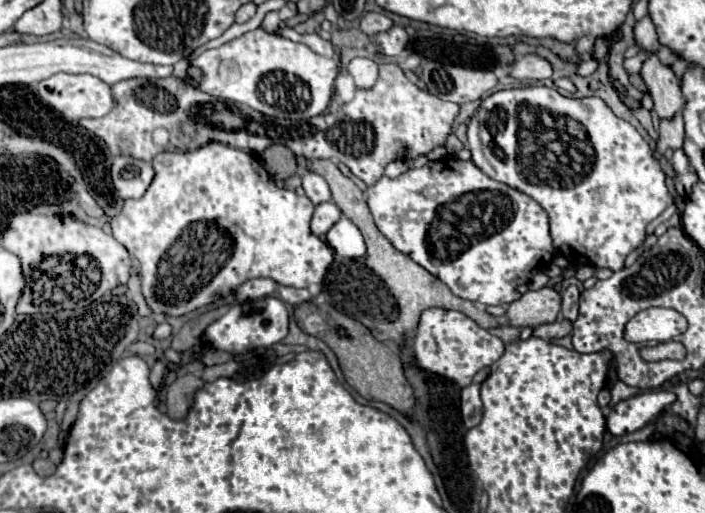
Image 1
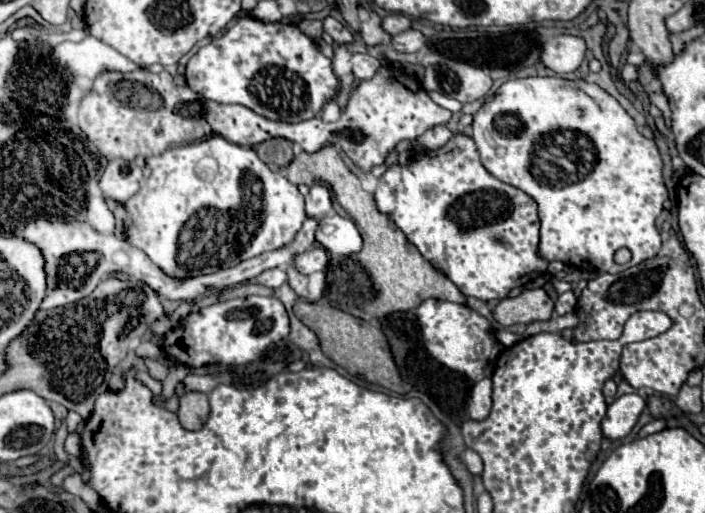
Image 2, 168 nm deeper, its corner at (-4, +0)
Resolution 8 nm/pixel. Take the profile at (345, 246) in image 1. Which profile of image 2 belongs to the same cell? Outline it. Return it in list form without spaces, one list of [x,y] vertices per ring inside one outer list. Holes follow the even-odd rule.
[[[337,213],[325,215],[317,229],[317,241],[329,251],[329,255],[353,255],[363,247],[363,237],[355,223]]]

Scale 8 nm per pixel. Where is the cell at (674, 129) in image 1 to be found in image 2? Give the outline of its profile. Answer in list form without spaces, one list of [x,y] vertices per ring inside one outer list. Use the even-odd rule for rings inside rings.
[[[651,93],[649,97],[651,97],[651,103],[653,103],[653,105],[657,105],[657,107],[661,109],[663,119],[665,119],[665,125],[671,129],[671,107],[669,107],[667,97],[665,97],[663,93]]]

